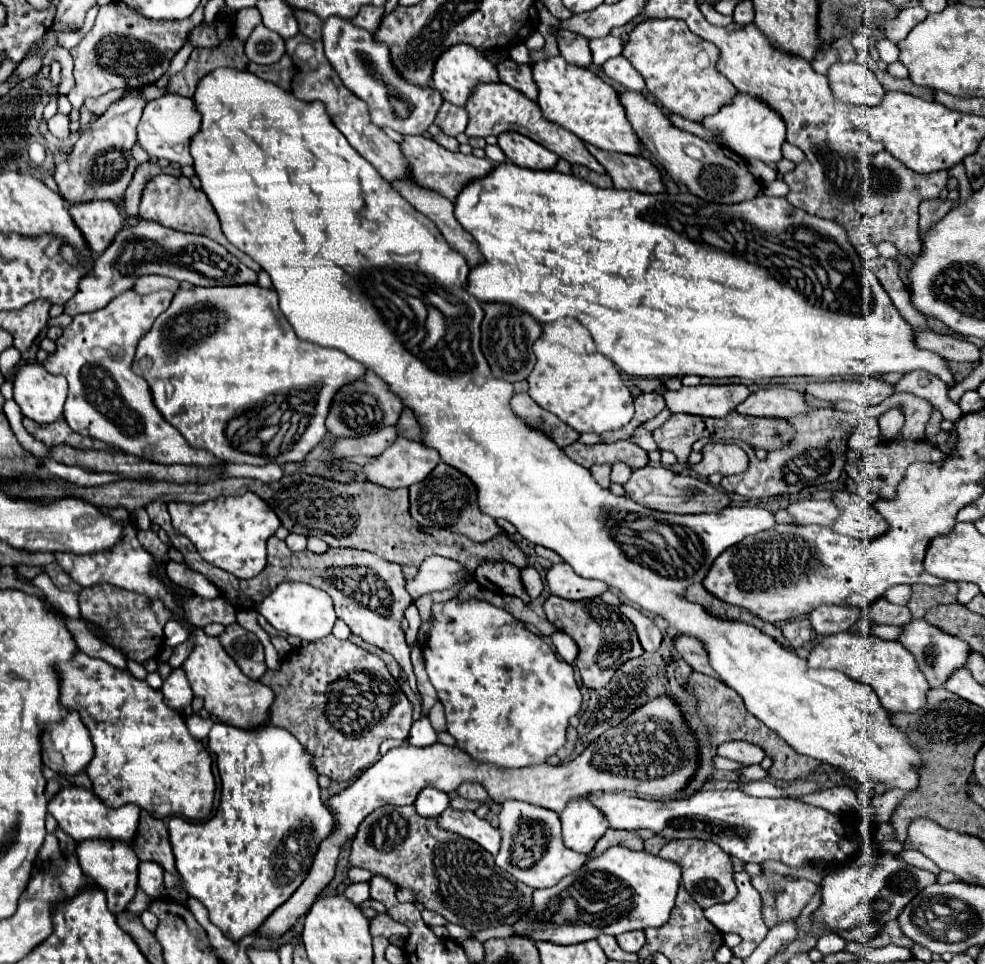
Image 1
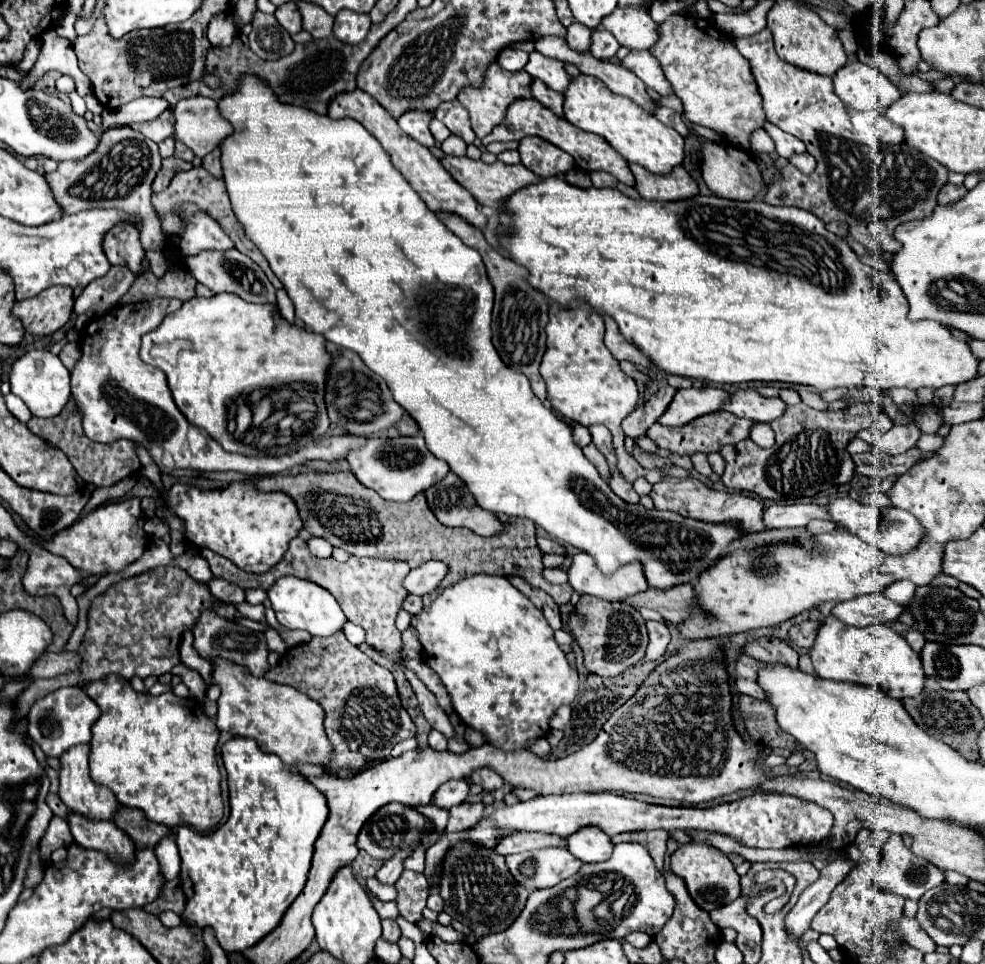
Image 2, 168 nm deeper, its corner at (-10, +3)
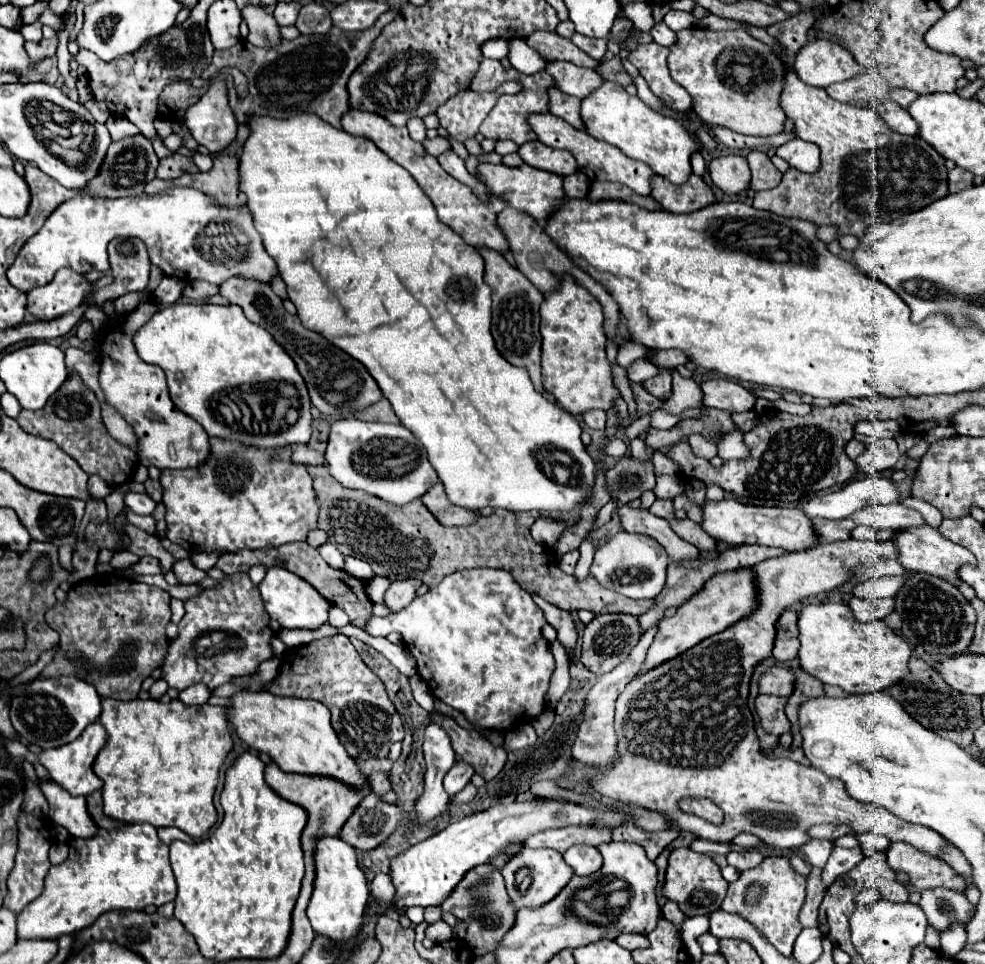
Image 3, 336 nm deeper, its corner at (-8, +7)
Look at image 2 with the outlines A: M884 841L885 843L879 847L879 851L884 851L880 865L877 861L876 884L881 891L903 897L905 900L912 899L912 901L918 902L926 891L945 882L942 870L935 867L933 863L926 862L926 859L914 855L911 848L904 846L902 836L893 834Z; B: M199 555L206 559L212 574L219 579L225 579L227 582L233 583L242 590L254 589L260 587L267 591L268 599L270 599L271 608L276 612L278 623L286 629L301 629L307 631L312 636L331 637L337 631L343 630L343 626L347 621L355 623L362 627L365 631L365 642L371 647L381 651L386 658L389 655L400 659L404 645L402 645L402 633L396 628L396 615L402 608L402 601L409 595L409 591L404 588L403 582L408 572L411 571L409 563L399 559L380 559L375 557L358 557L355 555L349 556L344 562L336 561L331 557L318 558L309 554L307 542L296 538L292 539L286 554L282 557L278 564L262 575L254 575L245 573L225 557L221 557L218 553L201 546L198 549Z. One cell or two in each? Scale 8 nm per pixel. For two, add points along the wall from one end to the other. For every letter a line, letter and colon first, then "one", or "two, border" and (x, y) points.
A: one
B: two, border (267, 592), (284, 575), (294, 575), (309, 579), (327, 588), (333, 594), (347, 620)

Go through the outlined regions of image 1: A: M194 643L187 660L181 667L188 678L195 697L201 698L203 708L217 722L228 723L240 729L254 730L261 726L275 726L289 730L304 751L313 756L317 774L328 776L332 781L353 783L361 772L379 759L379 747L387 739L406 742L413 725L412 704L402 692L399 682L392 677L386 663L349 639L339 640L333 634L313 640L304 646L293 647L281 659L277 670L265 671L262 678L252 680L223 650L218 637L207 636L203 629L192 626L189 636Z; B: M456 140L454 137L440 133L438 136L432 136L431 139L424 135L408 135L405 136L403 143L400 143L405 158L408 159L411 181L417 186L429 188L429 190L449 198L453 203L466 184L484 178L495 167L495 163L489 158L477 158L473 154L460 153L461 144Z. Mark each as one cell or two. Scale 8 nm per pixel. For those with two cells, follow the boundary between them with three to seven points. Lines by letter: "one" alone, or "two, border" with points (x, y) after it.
A: two, border (259, 680), (267, 685), (274, 694), (268, 718), (270, 723)
B: two, border (430, 139), (433, 139), (449, 151), (458, 152)

